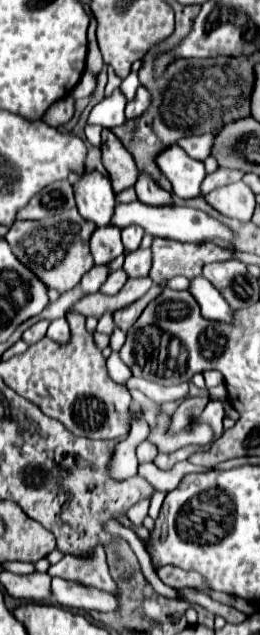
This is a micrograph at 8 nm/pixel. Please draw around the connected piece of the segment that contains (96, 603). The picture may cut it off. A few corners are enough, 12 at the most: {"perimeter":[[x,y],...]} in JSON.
{"perimeter":[[53,577],[53,599],[85,613],[117,611],[107,591]]}

